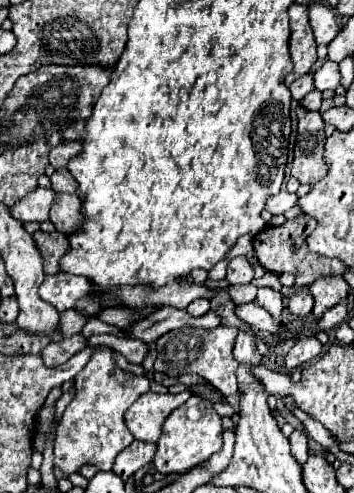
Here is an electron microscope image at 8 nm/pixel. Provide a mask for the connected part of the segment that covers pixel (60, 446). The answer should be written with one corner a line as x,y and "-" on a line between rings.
108,346
96,350
88,366
74,378
76,396
68,404
54,438
54,464
66,476
78,472
82,464
94,464
98,470
112,470
116,454
130,446
134,440
124,424
124,412
140,394
148,392
150,380
146,376
134,376
128,380
124,372
114,364
110,352
112,350

